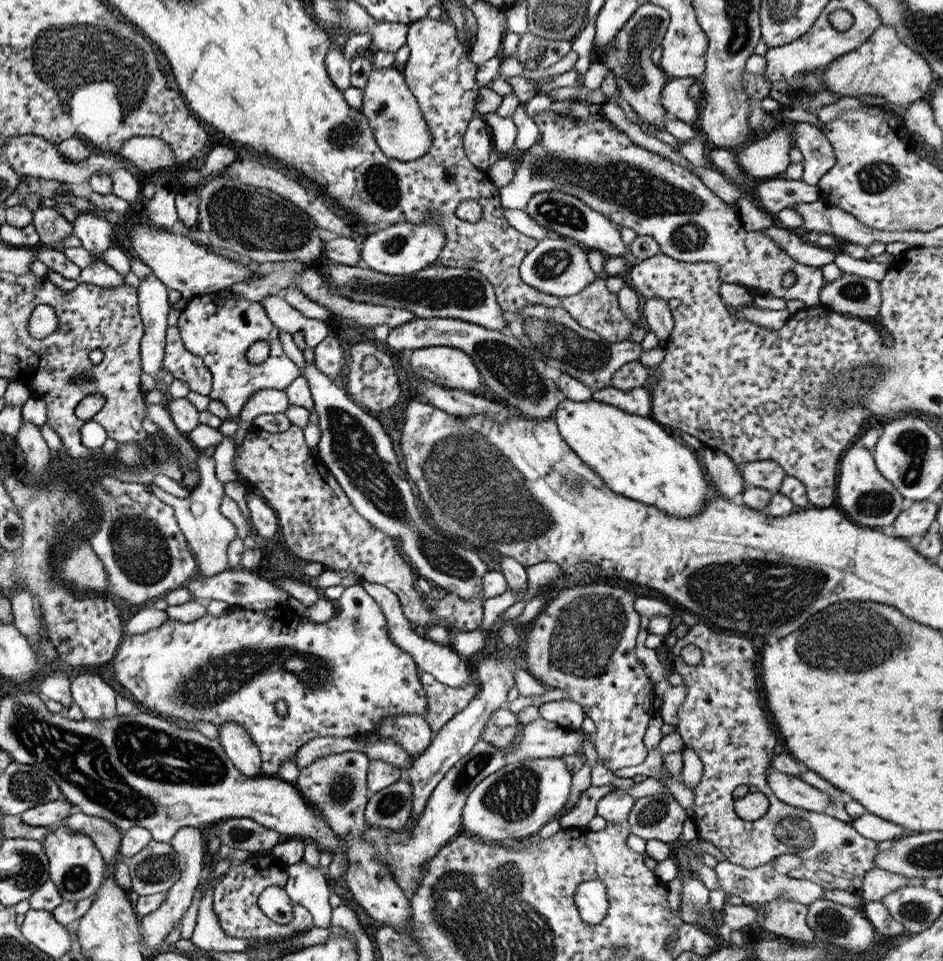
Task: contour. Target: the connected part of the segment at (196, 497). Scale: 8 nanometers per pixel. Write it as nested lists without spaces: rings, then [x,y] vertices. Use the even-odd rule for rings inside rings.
[[[199,452],[197,454],[198,485],[181,501],[179,498],[164,492],[152,482],[149,484],[151,493],[172,508],[177,526],[189,546],[191,555],[193,555],[196,565],[194,577],[199,579],[210,578],[227,570],[227,546],[235,538],[236,532],[239,531],[233,522],[229,522],[219,512],[221,497],[223,497],[223,483],[215,477],[214,469],[213,458]]]

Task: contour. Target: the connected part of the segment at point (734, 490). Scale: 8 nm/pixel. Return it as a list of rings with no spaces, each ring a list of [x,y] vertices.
[[[707,448],[702,449],[699,453],[703,457],[703,466],[705,466],[717,494],[730,499],[735,494],[741,494],[747,487],[737,465],[727,454]]]

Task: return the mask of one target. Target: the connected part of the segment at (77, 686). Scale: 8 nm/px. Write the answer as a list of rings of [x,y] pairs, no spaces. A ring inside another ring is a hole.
[[[79,670],[70,679],[72,703],[79,706],[84,718],[107,720],[115,717],[115,694],[97,671]]]

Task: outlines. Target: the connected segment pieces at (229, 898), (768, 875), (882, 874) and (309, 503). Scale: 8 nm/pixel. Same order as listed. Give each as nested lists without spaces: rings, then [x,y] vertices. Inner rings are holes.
[[[271,852],[264,854],[250,854],[243,861],[236,864],[229,861],[227,871],[219,877],[212,891],[212,909],[217,916],[220,927],[227,936],[245,938],[250,943],[261,941],[281,941],[311,929],[312,916],[305,912],[305,916],[295,916],[287,924],[275,924],[259,910],[257,897],[267,886],[285,886],[287,882],[287,864]]]
[[[783,852],[777,858],[771,858],[767,864],[761,864],[757,868],[751,868],[751,870],[745,870],[745,868],[727,861],[717,862],[715,867],[712,868],[715,872],[715,878],[717,878],[717,889],[709,891],[708,898],[711,912],[720,923],[724,915],[722,909],[727,896],[737,896],[737,898],[741,898],[742,904],[749,907],[753,904],[761,906],[761,904],[777,900],[777,898],[787,898],[791,902],[797,902],[797,904],[803,904],[807,907],[813,900],[822,896],[825,888],[809,880],[787,877],[787,871],[796,869],[801,866],[801,863],[803,863],[801,856],[795,856],[795,854],[789,854],[789,852]]]
[[[874,867],[864,874],[860,892],[863,902],[880,902],[889,892],[903,886],[922,886],[925,879],[914,879]]]
[[[251,426],[244,435],[239,455],[233,458],[238,480],[251,486],[253,492],[273,510],[284,546],[297,559],[317,562],[324,571],[346,571],[360,582],[388,589],[401,606],[403,617],[414,630],[434,624],[454,632],[476,630],[482,624],[482,606],[457,598],[455,594],[434,595],[431,609],[419,602],[416,574],[398,542],[357,517],[349,499],[325,470],[318,457],[303,444],[302,426],[291,426],[285,432],[269,434]]]

